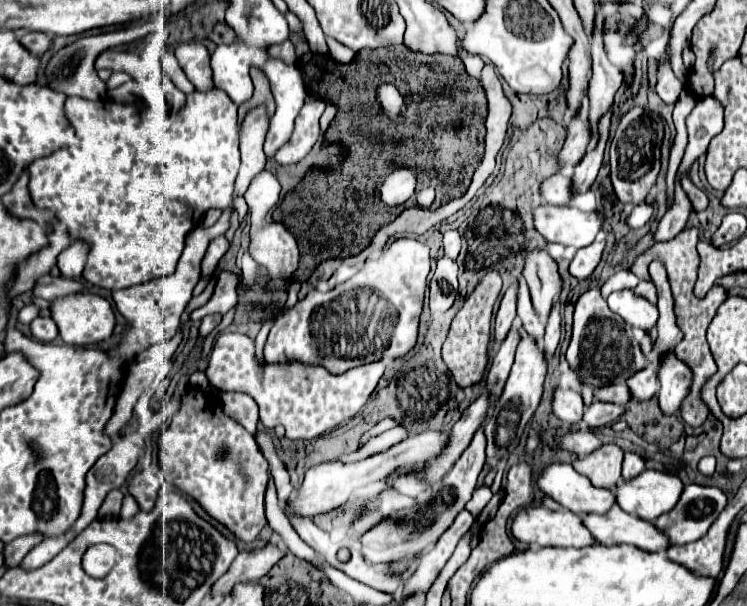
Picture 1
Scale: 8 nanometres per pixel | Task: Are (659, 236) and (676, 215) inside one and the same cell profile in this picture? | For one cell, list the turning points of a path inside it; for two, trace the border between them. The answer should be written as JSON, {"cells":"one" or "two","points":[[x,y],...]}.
{"cells":"one","points":[[666,222]]}

